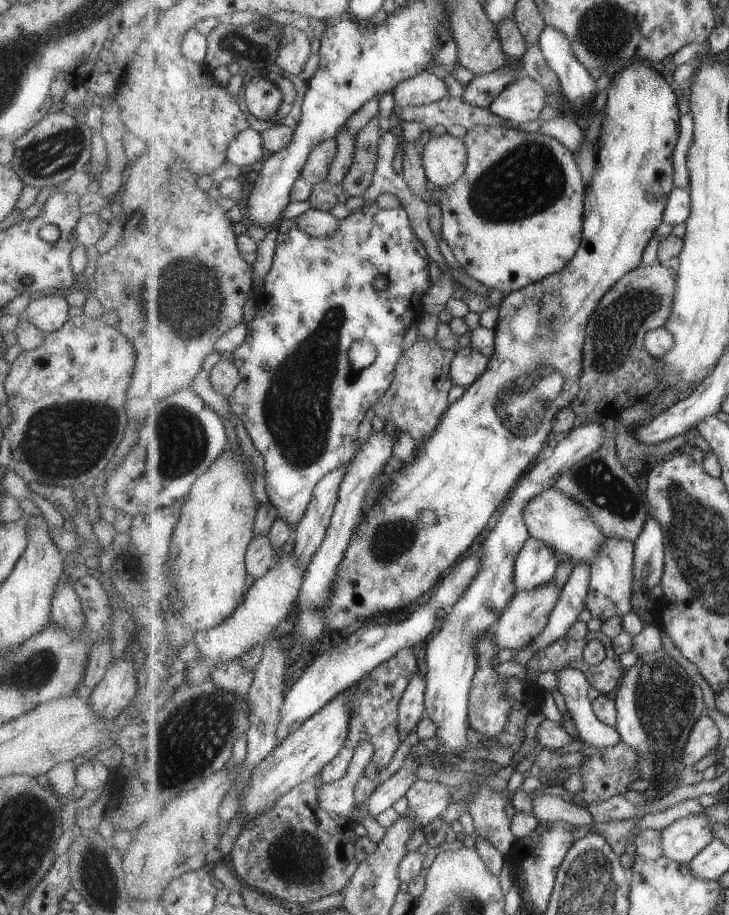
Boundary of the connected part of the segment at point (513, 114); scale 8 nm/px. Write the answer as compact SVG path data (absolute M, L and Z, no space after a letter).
M525 75L509 84L490 105L490 110L517 123L536 122L547 104L547 96L539 82Z

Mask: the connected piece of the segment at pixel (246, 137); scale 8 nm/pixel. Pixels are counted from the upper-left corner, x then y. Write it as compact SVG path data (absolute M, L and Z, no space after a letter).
M247 128L247 131L241 132L229 148L228 162L235 166L250 166L257 168L266 158L268 153L262 138L262 134Z

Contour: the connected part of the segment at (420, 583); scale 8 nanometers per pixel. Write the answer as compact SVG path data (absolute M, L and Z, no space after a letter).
M642 61L642 64L636 62L624 68L621 74L615 78L615 82L609 84L600 136L597 139L600 150L596 153L593 176L586 189L586 215L584 216L582 247L579 248L571 263L567 264L567 267L560 272L547 276L544 280L531 284L519 292L511 292L504 297L498 307L500 320L496 329L497 340L495 342L497 344L495 344L495 352L491 362L489 362L487 372L467 387L462 397L450 406L446 415L439 422L439 430L435 432L435 436L431 436L431 440L419 443L419 456L415 458L415 462L404 464L400 470L389 471L391 478L393 478L393 484L391 484L391 488L387 488L387 496L383 496L379 500L379 504L375 504L365 514L357 531L355 531L355 538L351 540L351 546L343 558L342 567L339 568L339 576L335 580L335 592L331 592L331 604L327 606L327 629L331 633L341 632L343 628L349 628L351 624L355 624L361 618L379 619L382 618L383 613L388 613L389 616L397 610L411 606L426 592L432 593L437 582L442 582L441 576L445 574L445 570L451 568L459 560L459 556L471 548L471 544L477 540L477 536L483 532L483 528L490 524L491 516L495 514L497 508L502 508L503 500L507 498L509 492L513 491L513 486L517 484L517 481L524 476L524 473L529 469L529 464L532 464L533 460L537 458L540 459L546 453L543 446L545 446L545 442L547 443L549 435L554 432L555 416L558 416L563 408L570 406L571 402L577 398L577 394L581 392L583 350L586 344L587 324L590 323L591 316L599 307L599 302L603 296L606 296L607 292L610 292L611 288L614 288L614 285L623 279L623 276L642 264L641 258L643 258L643 252L645 252L649 240L655 236L655 231L661 226L661 222L664 222L663 212L665 212L669 196L675 188L675 184L673 184L673 174L675 174L673 152L675 152L675 146L679 140L679 118L681 118L679 98L675 94L674 87L663 78L662 74L649 68L645 61Z

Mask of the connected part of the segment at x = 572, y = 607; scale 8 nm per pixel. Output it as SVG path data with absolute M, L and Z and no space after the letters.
M585 562L574 568L567 585L559 596L559 602L557 602L555 610L551 612L549 624L545 626L545 630L535 638L531 646L527 646L525 650L517 650L511 662L527 669L531 660L533 660L533 656L539 650L549 648L551 644L555 644L557 640L561 640L563 636L569 634L571 626L577 622L579 614L585 609L585 599L589 590L591 574L592 570L589 568L589 564L585 564Z

